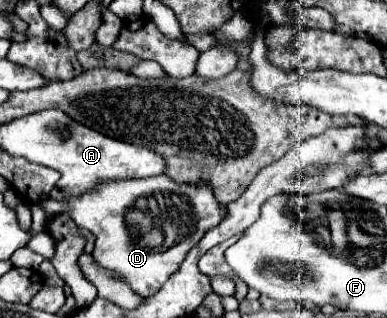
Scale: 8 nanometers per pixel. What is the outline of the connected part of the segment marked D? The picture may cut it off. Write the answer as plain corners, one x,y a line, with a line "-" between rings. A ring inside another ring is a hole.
158,175
158,177
146,177
146,179
122,179
122,181
108,181
98,185
94,191
84,193
82,197
70,197
70,199
48,199
42,201
46,213
60,213
60,211
70,211
72,219
76,221
76,225
90,229
96,235
96,247
92,257
106,269
116,271
120,277
124,277
128,281
128,285
142,297
150,297
154,295
164,283
166,279
178,269
178,265
182,263
182,257
186,257
186,253
202,239
202,235
212,229
214,225
218,225
218,221
224,217
224,207
214,199
212,189
208,185
178,185
172,183
168,177
-
140,199
148,201
148,199
156,199
156,209
152,211
152,207
148,207
144,203
144,207
140,205
-
138,213
144,213
146,219
154,219
150,229
144,231
138,223

